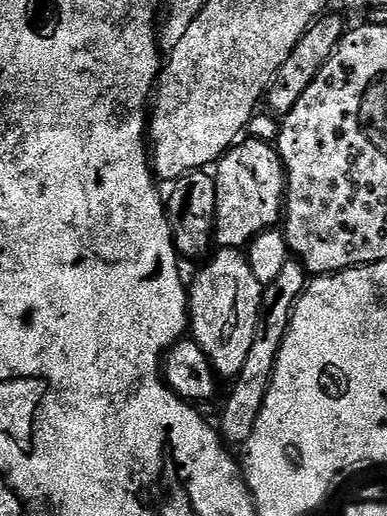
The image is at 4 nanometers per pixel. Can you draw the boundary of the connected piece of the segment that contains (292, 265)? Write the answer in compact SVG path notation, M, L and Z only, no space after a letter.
M291 258L283 266L281 273L276 276L275 282L264 285L261 293L261 317L257 323L257 333L251 342L251 354L247 354L247 362L243 362L243 370L239 370L239 374L232 381L233 393L226 398L225 409L221 412L219 432L230 445L245 445L251 438L251 430L255 430L255 418L259 418L259 410L267 398L273 367L277 365L277 355L281 344L285 341L293 317L293 308L298 298L305 293L306 283L305 267L300 260Z

